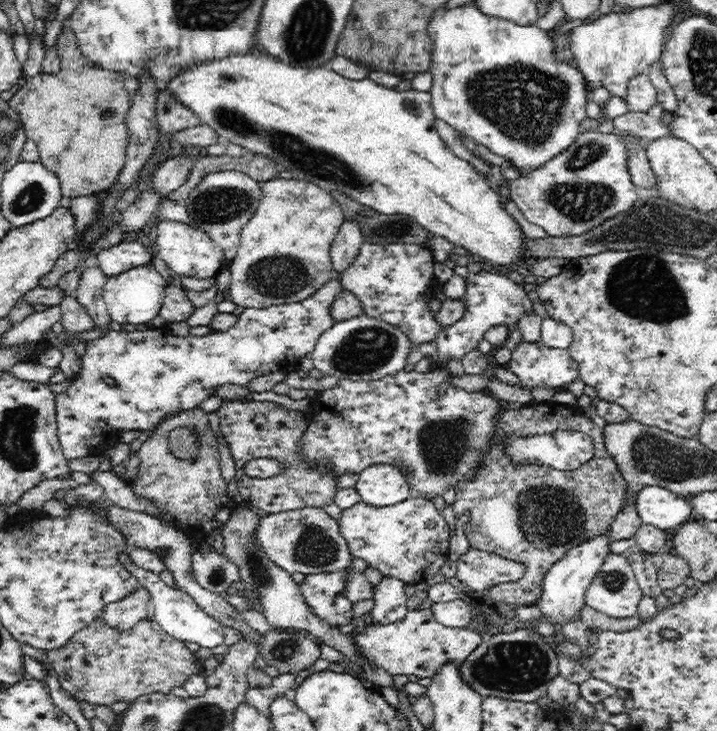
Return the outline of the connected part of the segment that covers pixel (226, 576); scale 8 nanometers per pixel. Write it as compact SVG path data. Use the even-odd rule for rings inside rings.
M195 549L191 565L195 579L200 586L217 595L231 591L232 582L241 582L238 567L228 560L225 554L212 552L203 554Z

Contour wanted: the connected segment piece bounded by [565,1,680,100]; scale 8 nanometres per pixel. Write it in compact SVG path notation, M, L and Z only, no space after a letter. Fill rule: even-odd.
M670 1L619 13L612 10L605 15L597 14L589 21L580 21L577 27L569 31L566 54L583 72L588 84L603 86L613 96L625 100L629 80L647 73L652 64L660 61L666 37L674 25L672 22L680 18L678 14L676 4Z

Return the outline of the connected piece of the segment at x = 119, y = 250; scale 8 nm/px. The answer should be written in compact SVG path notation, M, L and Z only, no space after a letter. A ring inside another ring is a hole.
M124 240L109 249L102 249L97 254L100 269L104 275L113 277L139 265L151 264L151 249L138 240Z

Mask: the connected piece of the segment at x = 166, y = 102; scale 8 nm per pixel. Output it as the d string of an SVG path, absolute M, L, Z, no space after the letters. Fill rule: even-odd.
M161 87L156 99L155 115L159 128L167 134L202 123L194 111L182 106L182 103L164 87Z

